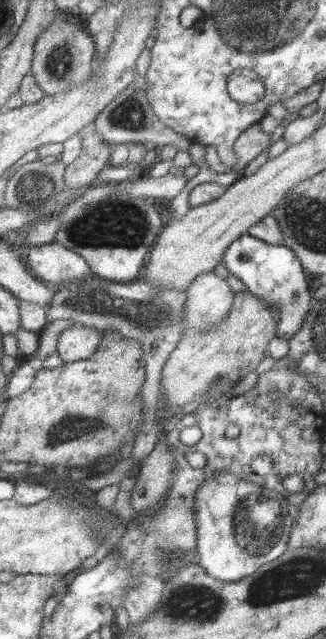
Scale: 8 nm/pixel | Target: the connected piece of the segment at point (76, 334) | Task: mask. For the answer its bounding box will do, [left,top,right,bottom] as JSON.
[57,324,102,362]

